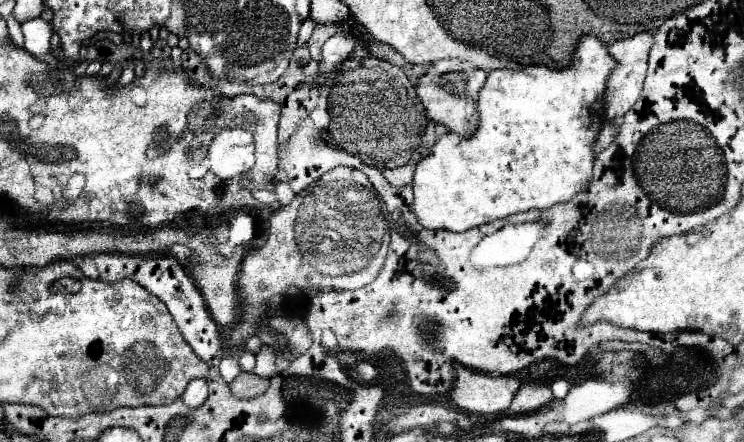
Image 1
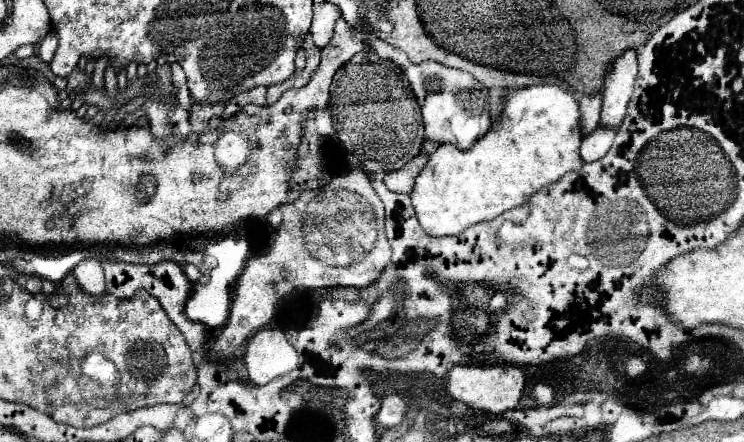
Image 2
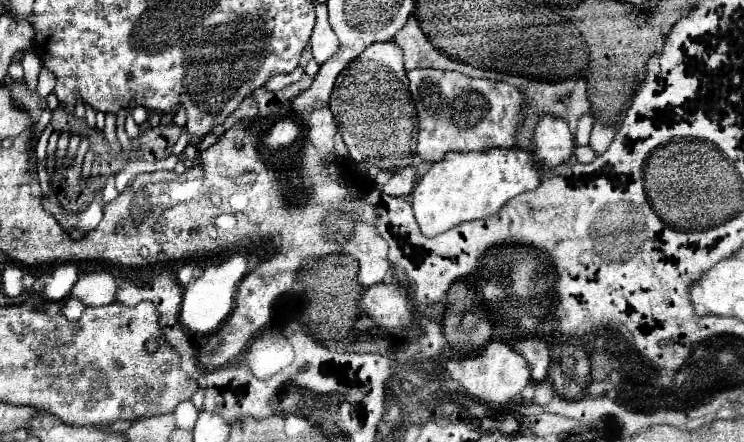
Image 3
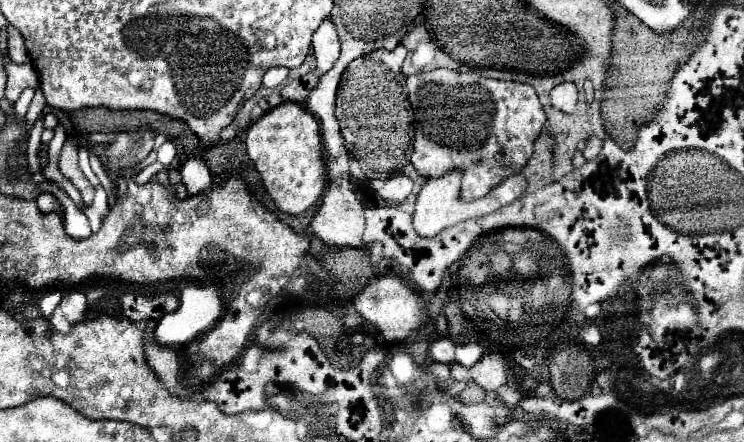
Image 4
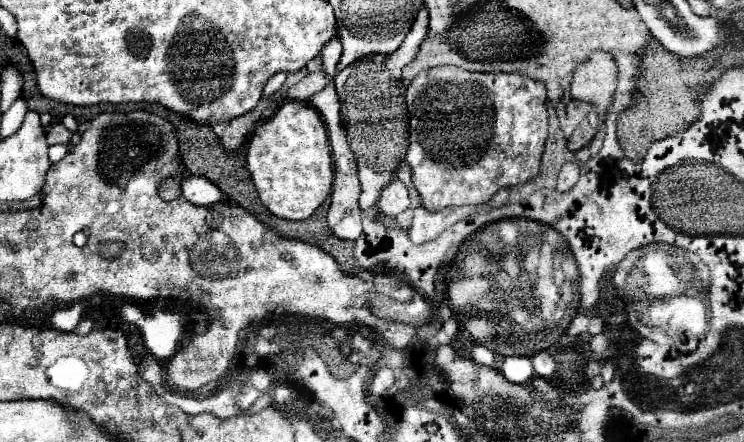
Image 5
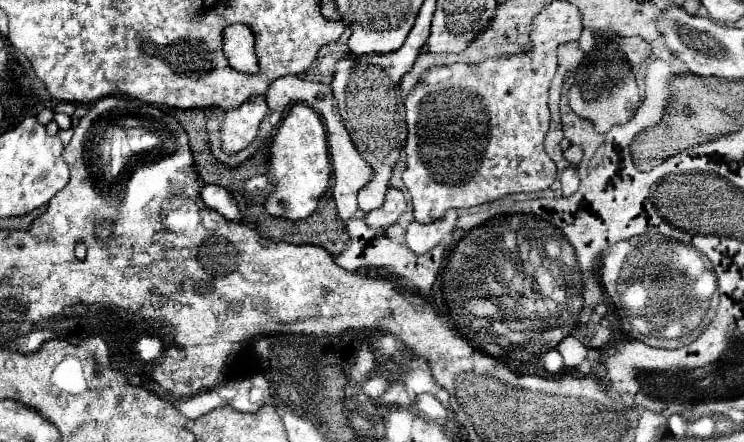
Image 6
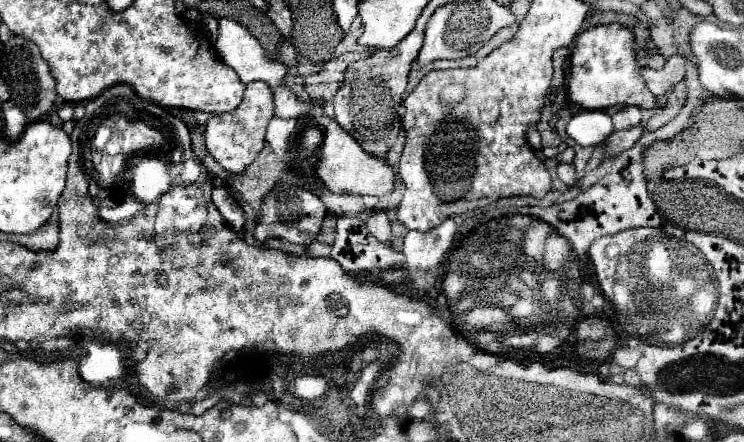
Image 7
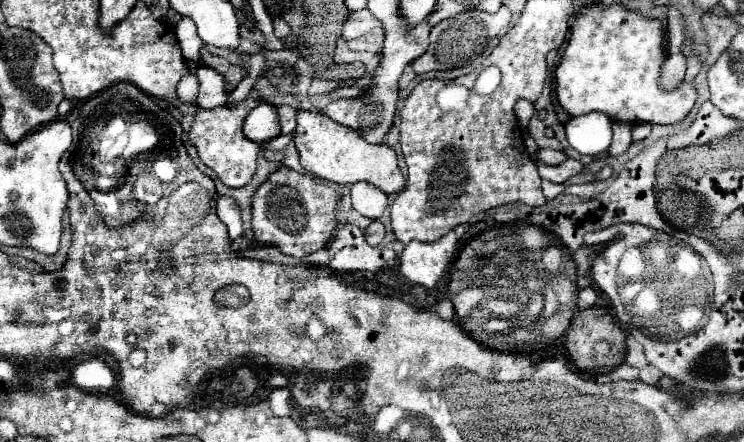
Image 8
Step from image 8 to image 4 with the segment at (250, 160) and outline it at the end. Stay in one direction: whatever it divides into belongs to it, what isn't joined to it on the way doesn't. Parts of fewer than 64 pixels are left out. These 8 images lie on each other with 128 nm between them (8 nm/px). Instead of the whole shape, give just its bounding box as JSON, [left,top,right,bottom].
[264,68,288,88]

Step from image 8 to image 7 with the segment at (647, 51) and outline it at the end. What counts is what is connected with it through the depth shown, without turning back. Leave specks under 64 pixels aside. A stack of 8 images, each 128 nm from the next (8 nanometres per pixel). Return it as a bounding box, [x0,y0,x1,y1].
[568,24,656,110]

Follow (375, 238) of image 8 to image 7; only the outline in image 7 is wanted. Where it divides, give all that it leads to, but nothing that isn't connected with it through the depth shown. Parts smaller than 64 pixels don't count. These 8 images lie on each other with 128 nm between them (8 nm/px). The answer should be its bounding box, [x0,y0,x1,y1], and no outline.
[366,210,392,242]

